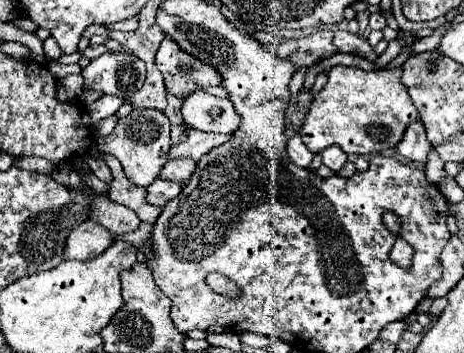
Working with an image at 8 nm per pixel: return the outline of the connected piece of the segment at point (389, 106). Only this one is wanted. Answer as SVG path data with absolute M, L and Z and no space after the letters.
M331 67L329 69L329 79L323 85L323 89L317 93L317 97L311 103L307 121L301 129L303 133L303 143L309 147L313 153L321 153L325 147L339 145L345 153L355 153L355 155L365 155L365 153L383 153L385 149L397 147L397 143L403 139L405 127L413 121L419 119L417 109L413 107L409 93L405 91L405 85L401 83L401 69L379 69L379 71L363 71L363 69L353 69L353 67Z

